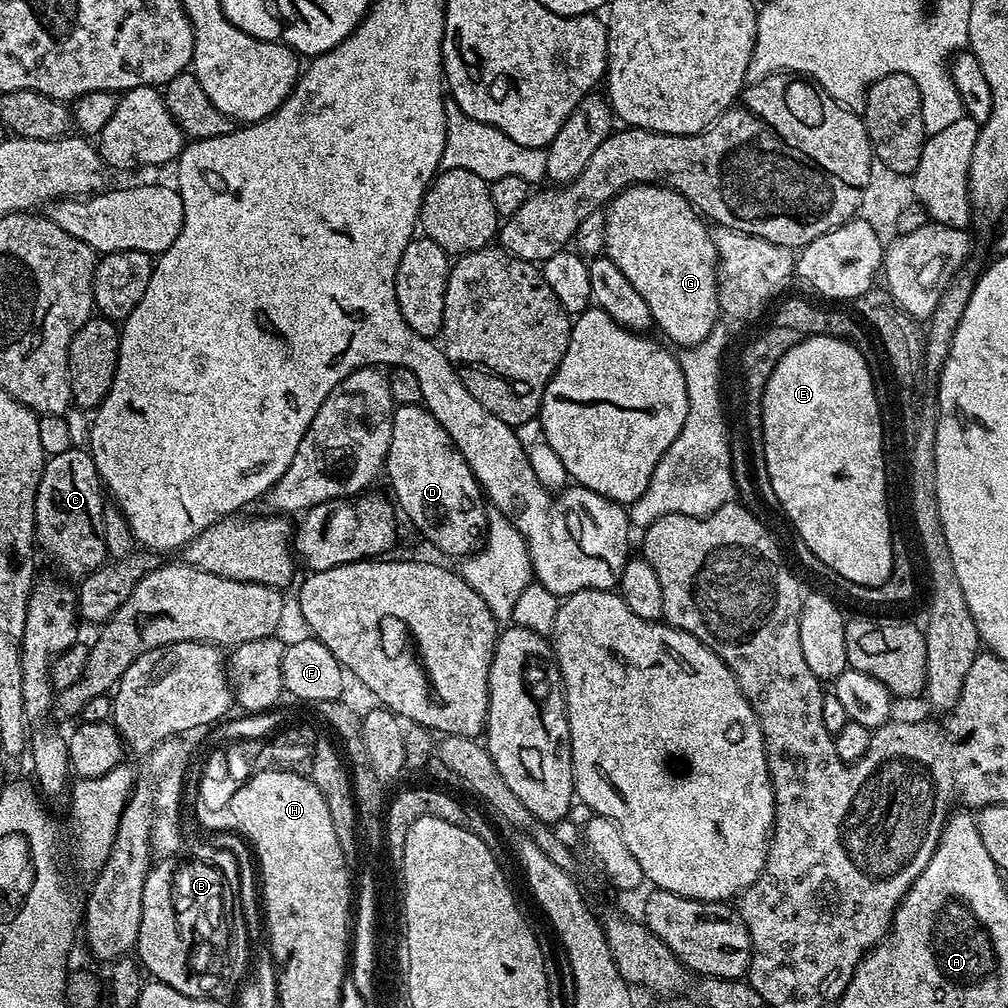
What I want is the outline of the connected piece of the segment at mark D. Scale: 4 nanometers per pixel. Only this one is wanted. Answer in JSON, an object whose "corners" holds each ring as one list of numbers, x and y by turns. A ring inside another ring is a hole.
{"corners":[[423,403,401,404,392,409,392,433,386,465,386,477,397,509,437,548,448,556,463,558,481,547,488,527,489,509,480,484,474,478,466,458,452,445,450,434,430,414]]}

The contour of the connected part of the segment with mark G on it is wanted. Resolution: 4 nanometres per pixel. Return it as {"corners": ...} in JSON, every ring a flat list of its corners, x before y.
{"corners":[[631,184,630,187,623,188,607,205,604,221,606,230,603,255,609,256,614,266,618,266,622,274,626,274,626,279,634,285,634,290,638,290,638,294,646,298,652,323,657,329,660,327,664,331,663,339,673,340,668,342,677,349,693,348,695,344,705,340,722,316,716,293,718,261,709,225,701,219,692,203,680,192,665,188,662,184]]}

